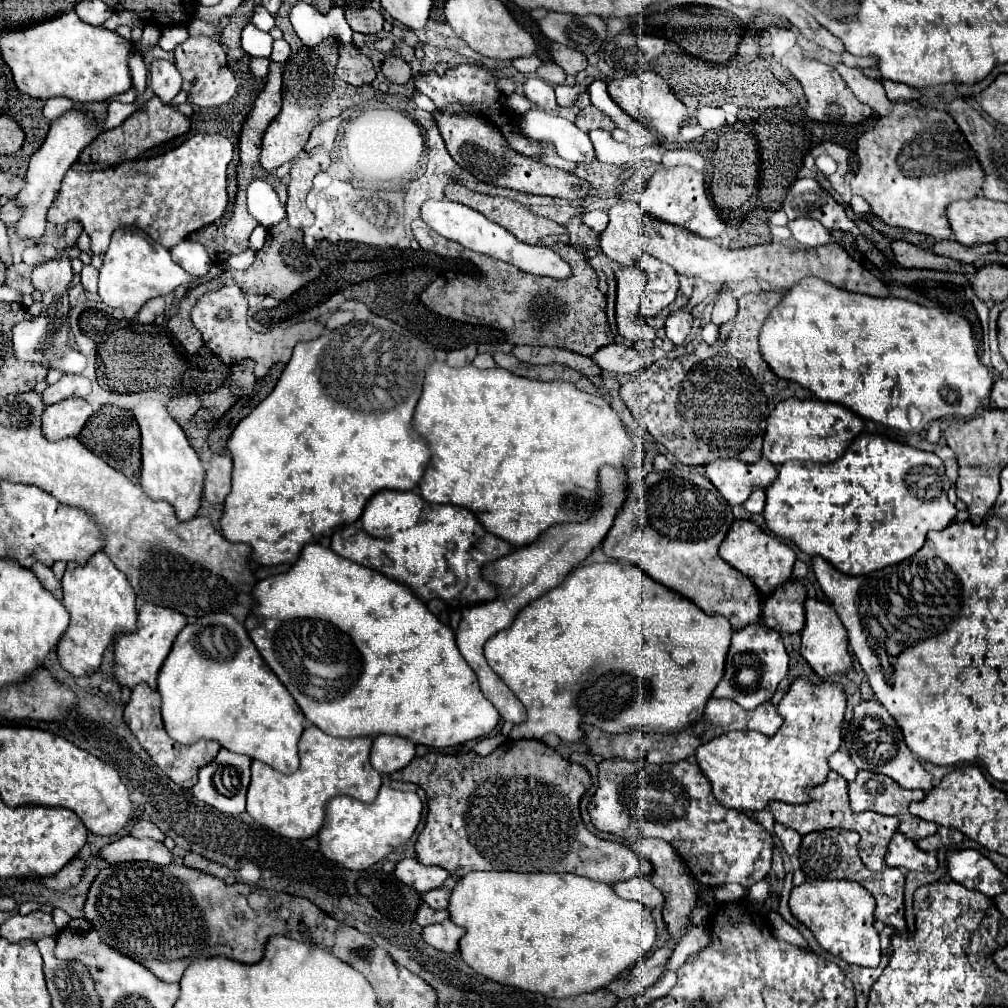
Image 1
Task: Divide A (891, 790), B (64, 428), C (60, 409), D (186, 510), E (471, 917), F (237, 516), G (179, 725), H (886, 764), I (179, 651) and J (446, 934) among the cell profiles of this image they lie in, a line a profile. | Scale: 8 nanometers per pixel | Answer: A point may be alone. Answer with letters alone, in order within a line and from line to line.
A
B C
D
E
F
G I
H
J

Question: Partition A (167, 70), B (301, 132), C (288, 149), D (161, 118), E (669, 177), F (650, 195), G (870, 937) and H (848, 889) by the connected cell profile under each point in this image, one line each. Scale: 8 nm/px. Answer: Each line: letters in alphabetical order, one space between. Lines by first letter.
A
B C
D
E F
G H

